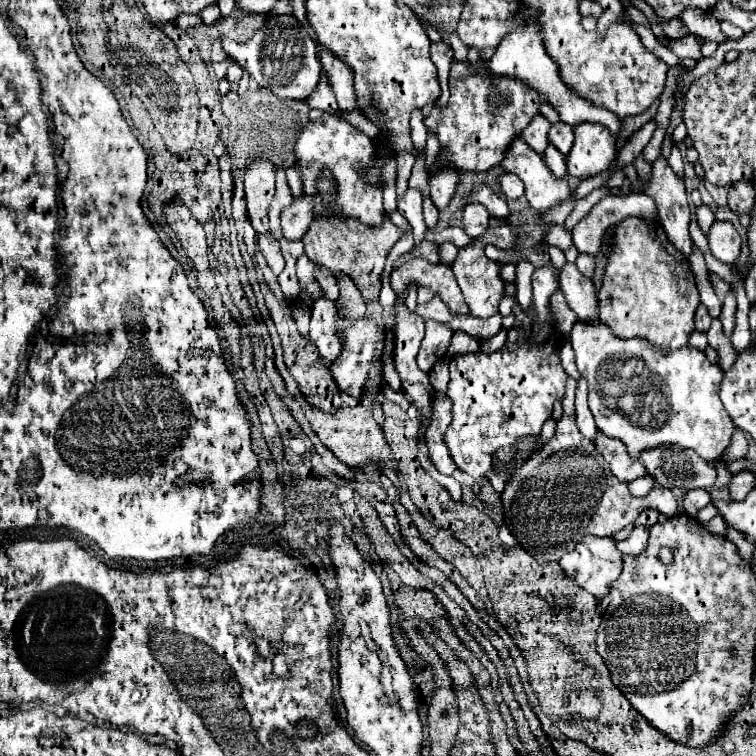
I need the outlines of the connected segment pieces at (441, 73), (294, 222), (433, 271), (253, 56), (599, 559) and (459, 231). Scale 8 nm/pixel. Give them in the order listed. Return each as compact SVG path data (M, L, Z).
M438 41L438 43L432 43L430 45L430 55L432 55L432 61L438 69L438 81L440 81L440 89L442 89L442 95L438 99L438 107L444 107L448 103L448 97L450 97L450 91L448 91L448 71L450 71L450 65L454 63L454 53L450 49L450 45L446 45L444 41Z
M302 195L300 199L292 201L292 205L282 209L280 221L282 221L284 239L288 239L288 241L302 239L302 235L308 231L310 223L314 221L312 215L308 215L308 199L304 199L304 195Z
M408 259L404 265L396 267L390 273L392 291L396 295L402 295L408 287L410 279L418 281L424 287L432 287L442 297L442 301L450 307L450 311L454 315L468 315L470 313L450 267L430 265L424 259Z
M292 15L270 17L254 33L254 37L242 45L234 43L228 37L220 37L220 43L228 57L234 57L240 67L244 67L256 79L260 87L270 89L274 95L304 101L320 83L322 65L316 55L316 41L310 37L310 29L302 27Z
M586 535L574 551L560 559L560 567L578 587L592 593L598 601L604 601L610 583L620 575L620 557L622 553L616 549L614 539L596 539Z
M448 227L438 233L426 231L424 239L433 242L436 245L440 245L446 240L452 241L459 248L462 248L464 245L468 245L475 240L475 238L466 235L463 229L459 227Z

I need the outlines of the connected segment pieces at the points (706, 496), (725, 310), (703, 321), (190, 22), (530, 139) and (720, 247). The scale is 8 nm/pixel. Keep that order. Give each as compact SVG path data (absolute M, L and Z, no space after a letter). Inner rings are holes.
M686 491L684 493L684 509L690 515L696 515L696 511L706 507L708 503L712 503L712 497L708 491Z
M728 291L726 299L724 299L724 307L722 307L722 325L724 325L726 337L732 337L732 329L734 329L734 321L736 321L736 299L734 298L734 293Z
M700 305L698 311L696 311L696 331L704 331L704 333L708 333L710 323L712 323L712 317L708 315L708 309L706 309L704 305Z
M182 13L175 20L175 24L180 29L186 31L187 29L199 25L202 23L202 19L199 15Z
M536 115L536 119L532 119L532 123L522 131L522 139L526 141L526 145L530 149L534 149L536 153L544 153L548 147L548 131L550 131L550 123L546 121L544 115Z
M716 221L710 229L708 235L708 245L710 251L716 259L720 259L722 263L734 263L740 255L740 247L742 247L742 239L738 235L738 231L734 229L732 223L724 223L724 221Z

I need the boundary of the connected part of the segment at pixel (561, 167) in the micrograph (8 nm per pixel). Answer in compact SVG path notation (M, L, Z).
M554 145L548 147L548 151L546 151L546 155L544 155L544 161L546 161L548 169L550 169L556 177L564 177L564 175L566 175L566 159L564 159L564 155L562 155Z

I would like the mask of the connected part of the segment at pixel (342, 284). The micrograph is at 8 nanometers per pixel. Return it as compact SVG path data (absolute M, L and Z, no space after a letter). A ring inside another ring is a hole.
M342 275L336 278L340 290L336 306L343 309L343 314L351 320L363 317L366 312L366 303L353 281L349 277Z

